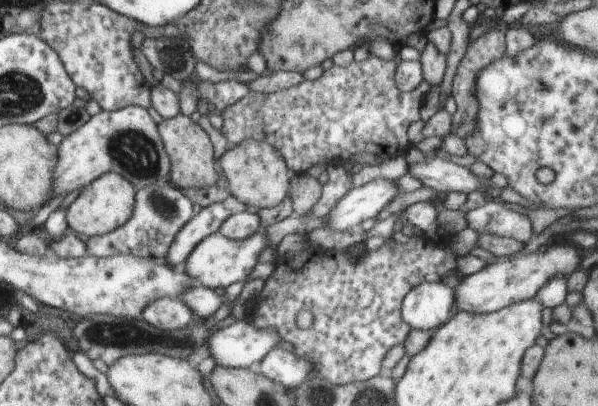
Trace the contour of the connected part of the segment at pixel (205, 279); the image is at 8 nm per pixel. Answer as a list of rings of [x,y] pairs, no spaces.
[[[261,228],[244,238],[244,240],[230,240],[225,238],[219,231],[208,235],[192,250],[192,254],[186,260],[186,274],[196,280],[197,285],[207,288],[228,288],[231,284],[246,281],[255,265],[259,262],[260,254],[267,248],[273,249],[265,235],[266,228]]]

